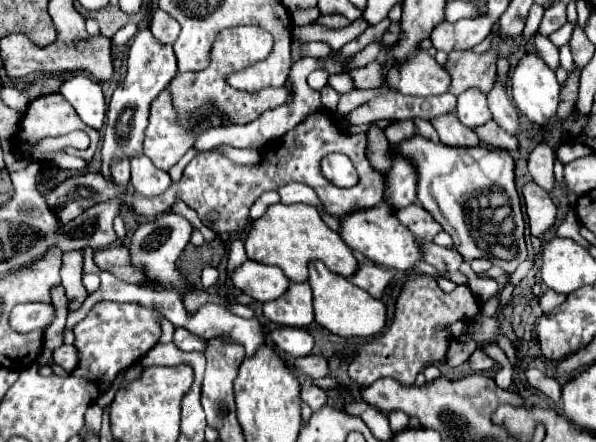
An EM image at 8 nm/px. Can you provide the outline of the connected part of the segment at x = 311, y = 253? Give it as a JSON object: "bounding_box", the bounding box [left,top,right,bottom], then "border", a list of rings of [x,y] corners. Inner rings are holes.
{"bounding_box":[245,203,359,283],"border":[[[305,203],[271,205],[263,215],[263,219],[255,221],[253,227],[249,229],[245,239],[245,251],[247,257],[257,263],[281,267],[285,275],[295,283],[303,283],[309,279],[307,265],[311,261],[323,261],[329,271],[345,279],[351,279],[353,273],[359,269],[359,261],[353,255],[353,251],[345,245],[345,241],[323,223],[315,207]]]}

